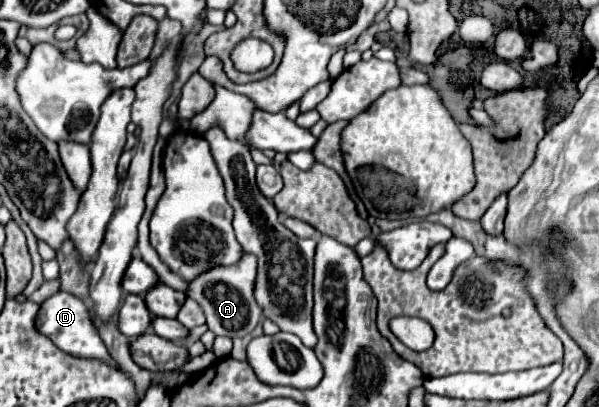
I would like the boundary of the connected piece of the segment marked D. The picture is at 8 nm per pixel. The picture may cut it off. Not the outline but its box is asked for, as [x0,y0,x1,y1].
[38,292,120,370]

